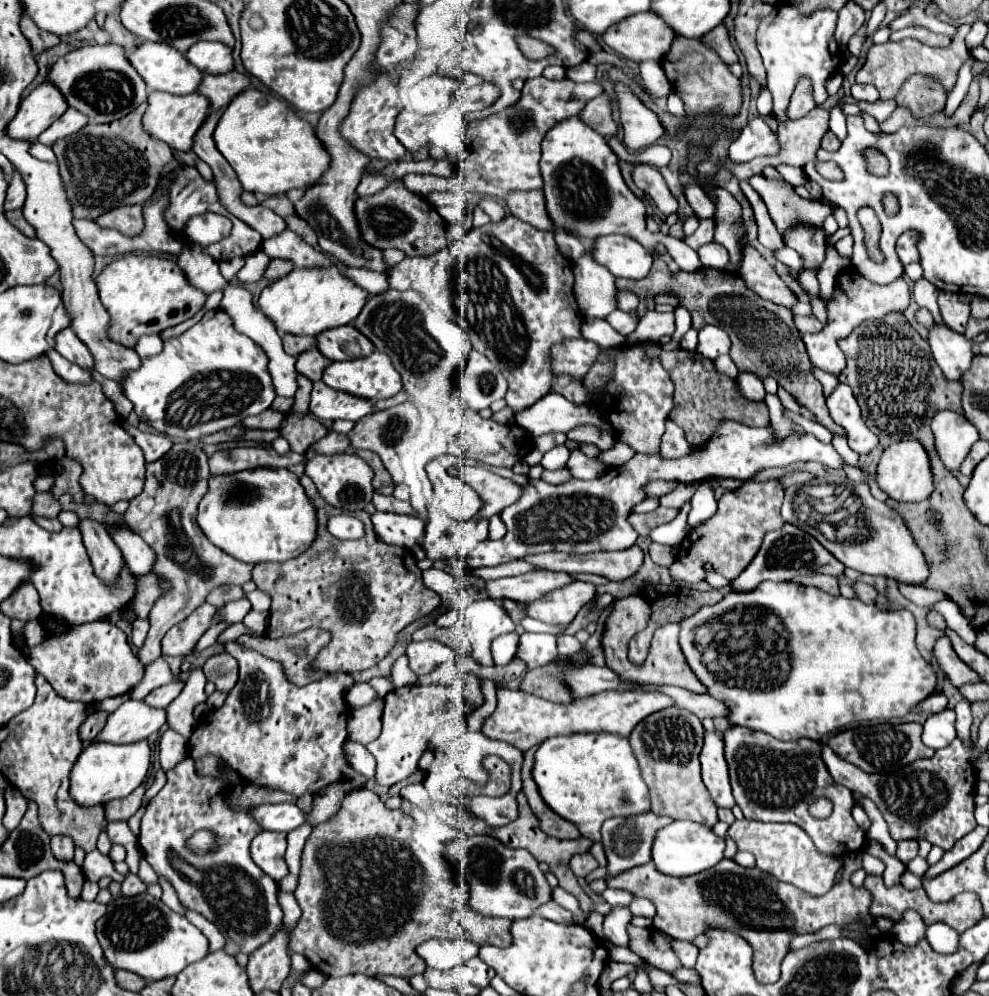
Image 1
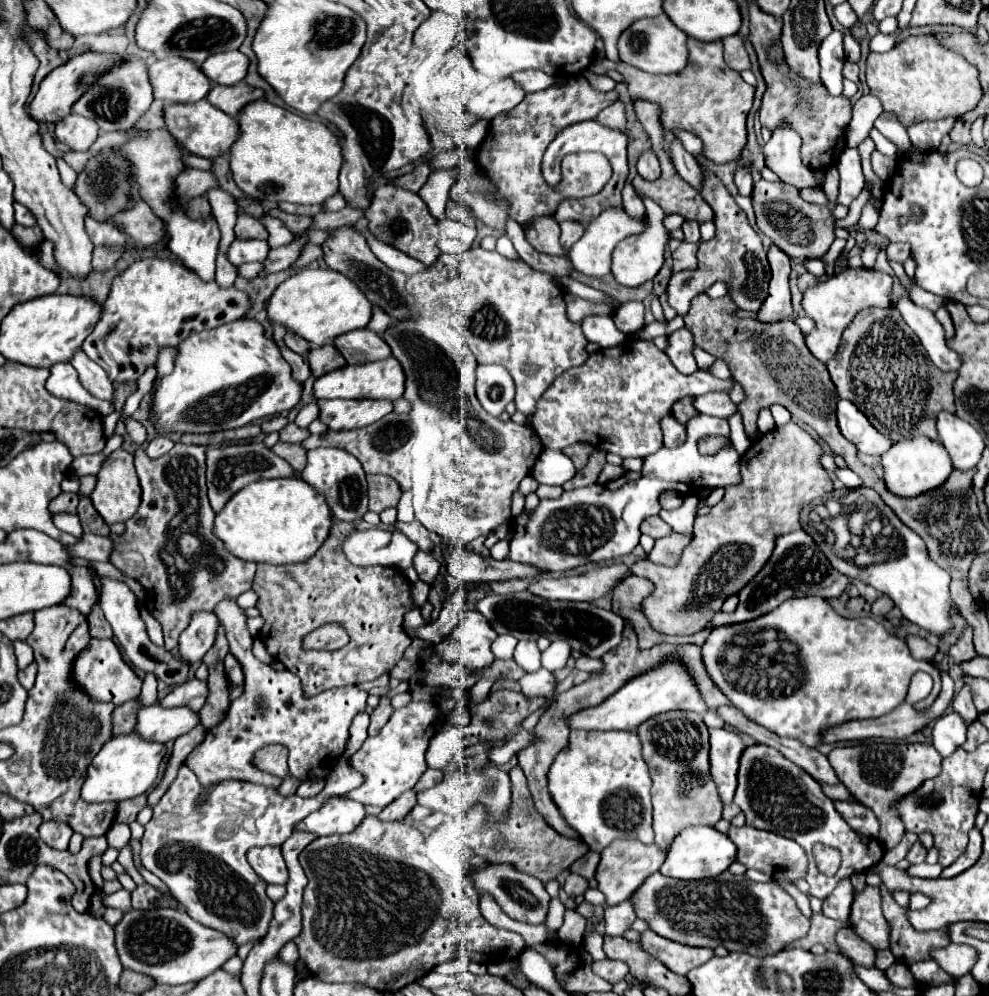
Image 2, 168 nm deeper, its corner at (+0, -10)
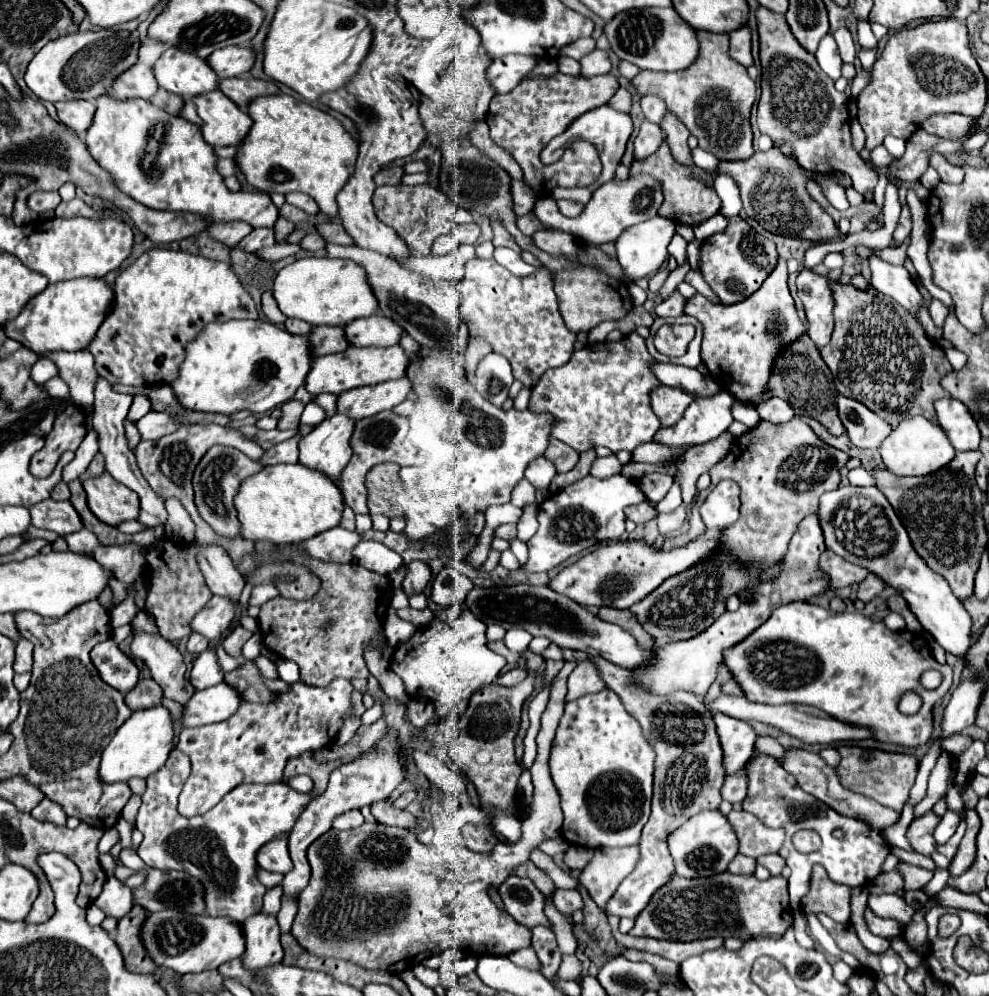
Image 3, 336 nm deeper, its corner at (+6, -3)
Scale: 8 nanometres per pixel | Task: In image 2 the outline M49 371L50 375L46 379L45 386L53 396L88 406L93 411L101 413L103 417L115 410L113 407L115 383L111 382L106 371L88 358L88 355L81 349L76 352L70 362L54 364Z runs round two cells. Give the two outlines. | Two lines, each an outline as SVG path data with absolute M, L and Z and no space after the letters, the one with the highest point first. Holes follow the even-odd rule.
M81 349L70 360L70 364L78 371L82 386L99 400L114 402L115 383L111 382L106 371Z
M70 362L54 364L49 371L50 375L46 379L45 386L53 396L88 406L93 411L101 413L103 417L115 410L113 403L95 398L82 386L78 371Z

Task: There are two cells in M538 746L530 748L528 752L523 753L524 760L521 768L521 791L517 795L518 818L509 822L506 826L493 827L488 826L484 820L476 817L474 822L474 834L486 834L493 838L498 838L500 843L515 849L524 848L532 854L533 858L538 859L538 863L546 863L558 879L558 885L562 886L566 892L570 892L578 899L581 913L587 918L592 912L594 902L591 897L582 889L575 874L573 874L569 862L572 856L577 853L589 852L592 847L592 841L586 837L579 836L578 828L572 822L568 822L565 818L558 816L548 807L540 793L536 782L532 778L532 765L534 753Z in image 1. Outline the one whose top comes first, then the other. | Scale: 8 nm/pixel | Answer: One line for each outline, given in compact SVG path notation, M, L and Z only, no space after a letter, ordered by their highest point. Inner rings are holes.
M538 746L530 748L528 752L523 753L521 791L526 795L528 804L534 815L536 815L540 830L543 830L544 833L555 838L574 838L574 836L579 836L577 826L572 824L572 822L568 822L565 818L558 816L556 812L553 812L552 809L545 804L542 797L540 797L536 782L532 778L532 765L534 753L536 753L537 748Z
M520 791L519 795L517 795L517 808L519 813L518 818L509 822L506 826L488 826L484 820L476 817L476 822L474 822L474 834L486 834L488 836L492 836L493 838L498 838L500 843L515 849L524 848L532 854L533 858L538 859L538 863L545 862L548 866L550 866L549 868L552 873L555 874L558 879L558 885L562 886L566 892L570 892L570 894L578 899L581 913L583 913L584 918L587 918L593 912L592 907L594 907L595 903L582 889L580 883L578 883L578 877L573 874L569 862L572 856L575 856L577 853L589 852L593 844L592 841L581 836L574 836L574 838L555 838L544 833L543 830L540 830L536 815L532 812L526 799L526 795L522 793L522 791Z

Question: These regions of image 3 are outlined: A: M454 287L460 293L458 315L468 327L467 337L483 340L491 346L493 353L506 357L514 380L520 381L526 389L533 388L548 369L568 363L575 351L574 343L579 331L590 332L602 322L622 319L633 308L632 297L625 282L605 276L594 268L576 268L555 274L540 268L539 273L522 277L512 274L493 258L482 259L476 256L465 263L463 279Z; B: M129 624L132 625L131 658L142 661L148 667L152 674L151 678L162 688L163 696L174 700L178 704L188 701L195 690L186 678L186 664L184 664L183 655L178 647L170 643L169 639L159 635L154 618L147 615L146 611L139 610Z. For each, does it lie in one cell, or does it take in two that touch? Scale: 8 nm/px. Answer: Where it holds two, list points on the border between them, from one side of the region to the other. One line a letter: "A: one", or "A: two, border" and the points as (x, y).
A: two, border (553, 274), (552, 289), (556, 296), (559, 314), (563, 322), (576, 334)
B: two, border (132, 628), (135, 627), (158, 634)

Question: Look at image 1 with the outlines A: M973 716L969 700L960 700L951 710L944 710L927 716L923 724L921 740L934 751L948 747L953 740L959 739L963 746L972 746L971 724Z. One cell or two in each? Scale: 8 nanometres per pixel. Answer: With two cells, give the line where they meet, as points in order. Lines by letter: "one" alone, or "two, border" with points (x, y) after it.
A: two, border (953, 709), (955, 716), (954, 730), (957, 738)

